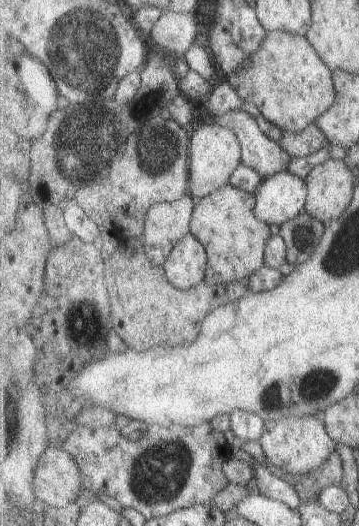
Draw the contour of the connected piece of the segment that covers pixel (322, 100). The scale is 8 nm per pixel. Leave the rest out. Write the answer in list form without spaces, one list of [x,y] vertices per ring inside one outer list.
[[[274,30],[267,35],[265,44],[252,54],[234,73],[227,74],[227,82],[231,83],[239,94],[249,103],[255,103],[263,114],[279,125],[287,133],[303,132],[311,123],[317,122],[338,100],[336,72],[317,52],[308,36],[292,33],[288,30]]]

